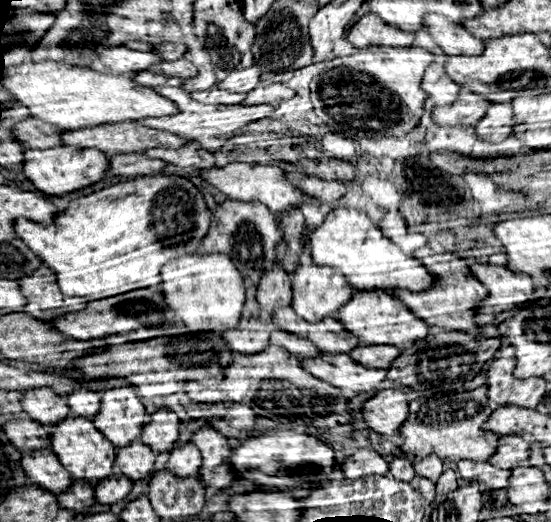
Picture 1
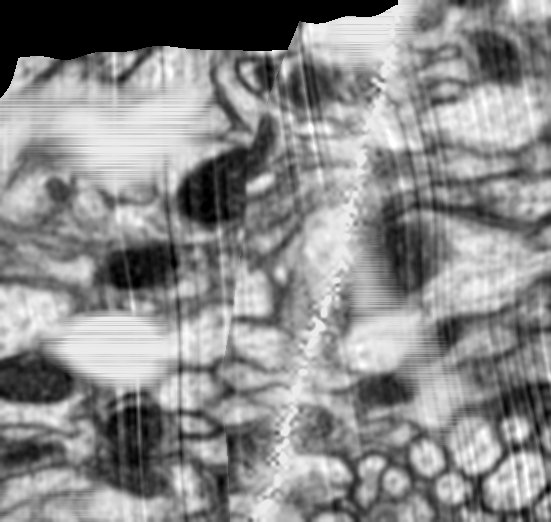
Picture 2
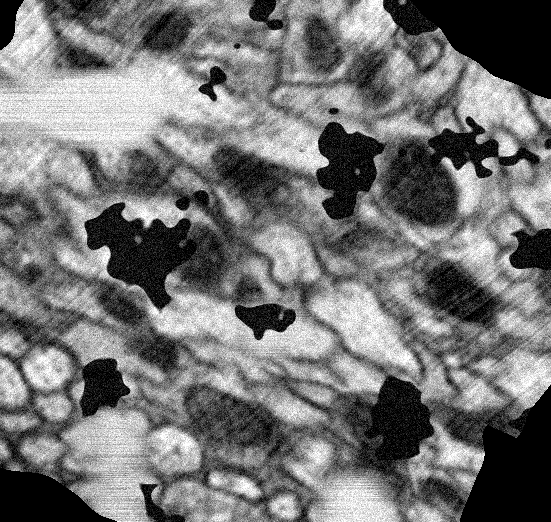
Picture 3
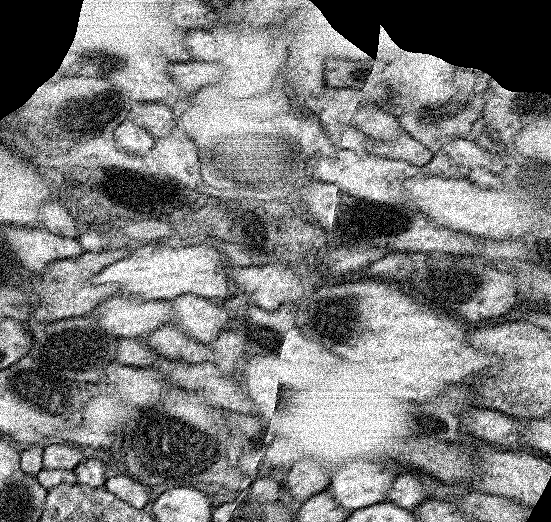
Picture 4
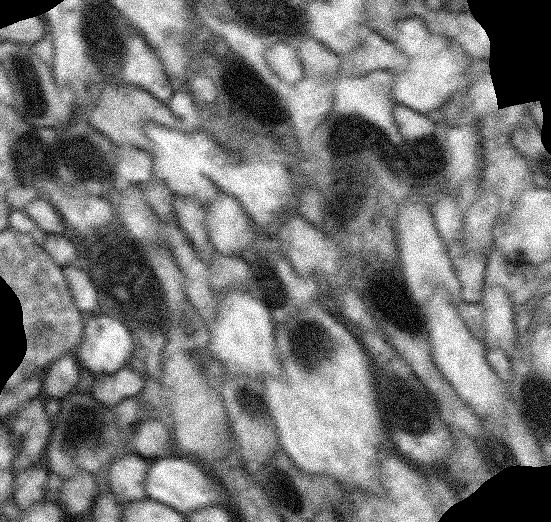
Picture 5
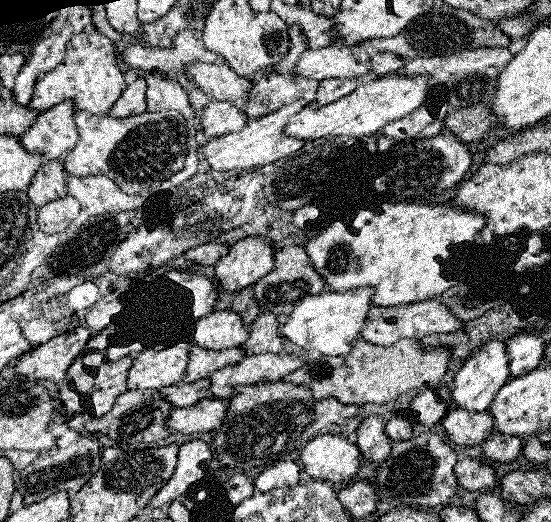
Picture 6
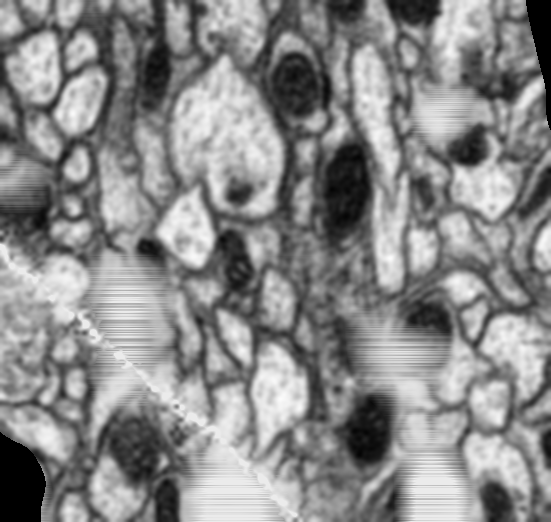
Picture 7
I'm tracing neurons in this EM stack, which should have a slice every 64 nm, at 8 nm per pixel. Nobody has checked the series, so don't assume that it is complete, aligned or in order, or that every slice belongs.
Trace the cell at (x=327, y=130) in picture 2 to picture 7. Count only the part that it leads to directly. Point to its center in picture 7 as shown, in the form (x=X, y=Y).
(x=423, y=251)

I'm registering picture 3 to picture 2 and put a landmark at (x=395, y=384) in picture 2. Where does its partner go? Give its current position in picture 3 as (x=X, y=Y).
(x=145, y=339)

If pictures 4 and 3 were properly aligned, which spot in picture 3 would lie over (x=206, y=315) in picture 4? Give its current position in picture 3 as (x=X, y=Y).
(x=308, y=338)

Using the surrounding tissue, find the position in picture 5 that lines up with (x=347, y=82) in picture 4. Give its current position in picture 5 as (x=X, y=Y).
(x=528, y=155)

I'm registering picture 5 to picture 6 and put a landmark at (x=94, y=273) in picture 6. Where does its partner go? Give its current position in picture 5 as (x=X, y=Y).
(x=227, y=98)

